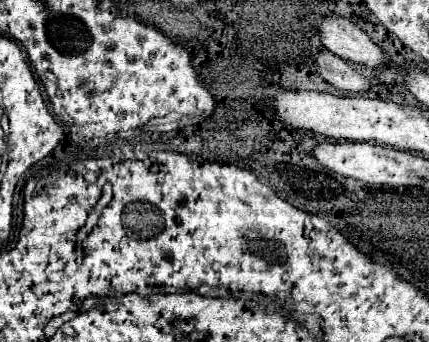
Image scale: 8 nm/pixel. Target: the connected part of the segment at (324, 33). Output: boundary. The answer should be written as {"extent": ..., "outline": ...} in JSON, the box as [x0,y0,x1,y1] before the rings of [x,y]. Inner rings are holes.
{"extent":[318,16,386,68],"outline":[[[328,16],[320,22],[318,34],[322,44],[344,60],[350,60],[354,64],[366,64],[372,68],[384,66],[386,62],[386,54],[368,38],[366,32],[362,32],[348,18]]]}

